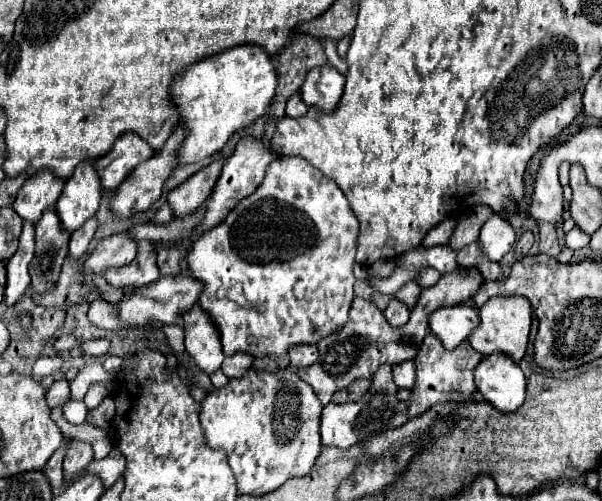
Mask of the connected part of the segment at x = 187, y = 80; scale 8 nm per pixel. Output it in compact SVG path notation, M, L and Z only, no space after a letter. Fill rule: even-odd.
M239 45L187 67L177 75L171 91L181 109L181 125L189 133L179 149L179 163L195 163L219 153L237 131L267 113L277 87L279 75L273 57L259 45Z

